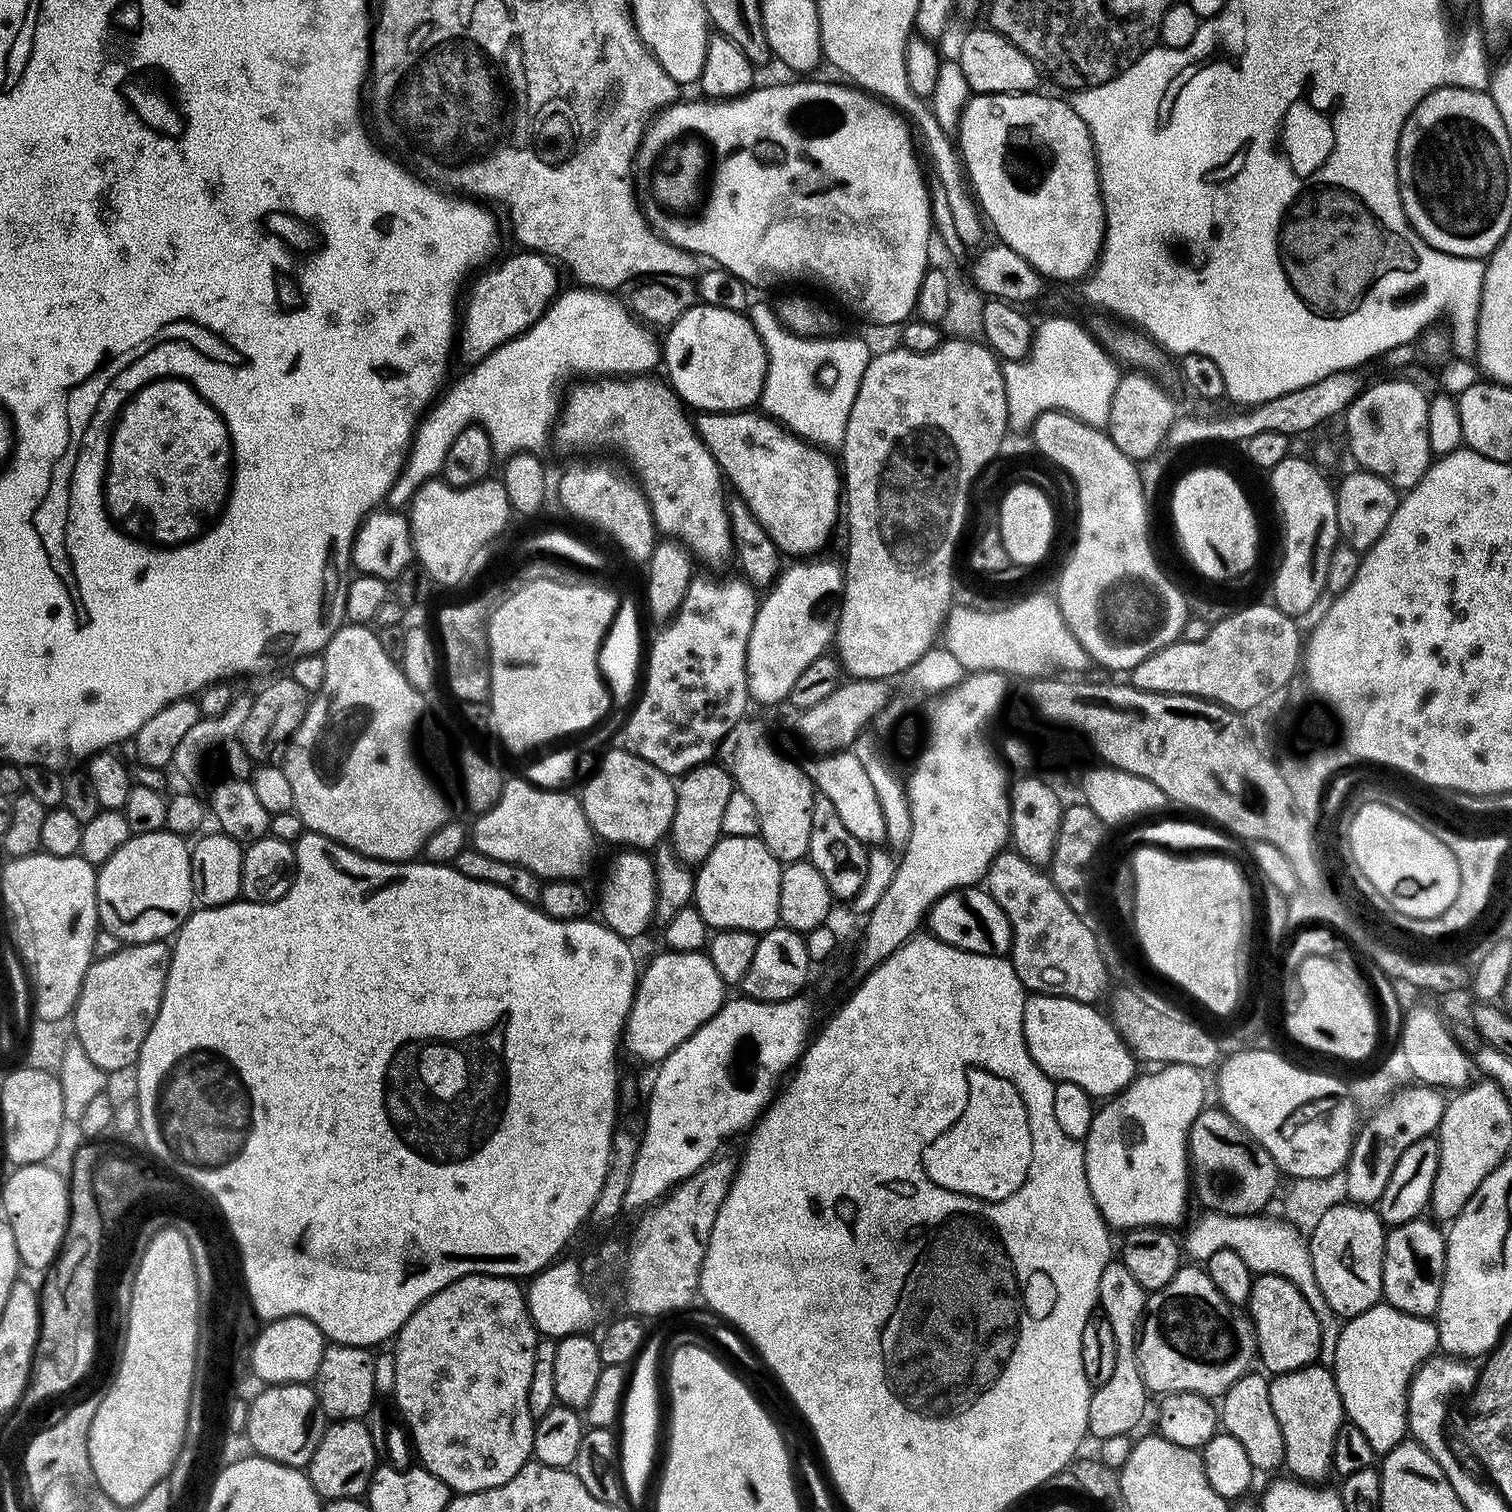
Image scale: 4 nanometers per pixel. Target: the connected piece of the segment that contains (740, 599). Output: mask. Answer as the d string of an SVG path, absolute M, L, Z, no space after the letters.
M697 575L688 583L688 589L682 598L679 608L672 613L667 623L661 627L665 628L657 634L656 641L653 642L652 649L648 652L648 673L645 676L643 673L642 687L635 697L635 700L637 698L636 705L634 705L634 700L631 705L631 708L633 707L632 713L629 714L628 721L625 722L624 729L620 732L621 742L619 743L624 750L629 751L630 754L637 755L638 758L645 759L646 762L650 762L651 765L664 771L671 778L679 778L690 769L696 767L697 764L703 764L713 759L712 751L723 740L727 741L737 724L749 715L748 704L750 705L750 697L748 695L748 675L746 674L746 650L750 642L750 630L754 626L757 607L757 589L753 588L744 578L738 578L738 580L711 580L708 576Z

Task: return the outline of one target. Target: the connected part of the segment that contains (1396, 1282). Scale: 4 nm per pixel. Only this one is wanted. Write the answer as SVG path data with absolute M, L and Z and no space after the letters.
M1424 1219L1397 1224L1387 1233L1382 1270L1383 1299L1399 1312L1432 1318L1440 1308L1446 1266L1446 1236L1441 1229L1439 1232L1435 1228L1437 1225L1431 1219Z

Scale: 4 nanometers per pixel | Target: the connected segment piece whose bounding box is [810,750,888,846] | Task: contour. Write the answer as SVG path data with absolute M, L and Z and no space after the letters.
M845 750L823 755L817 760L810 770L810 778L819 795L830 799L838 818L854 838L858 838L865 846L881 845L887 839L886 818L877 790L858 758L850 750Z

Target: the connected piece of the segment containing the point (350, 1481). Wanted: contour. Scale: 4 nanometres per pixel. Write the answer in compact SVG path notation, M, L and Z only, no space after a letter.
M338 1420L325 1427L322 1438L306 1465L306 1475L317 1496L325 1501L350 1500L367 1493L378 1467L371 1430L364 1420Z

